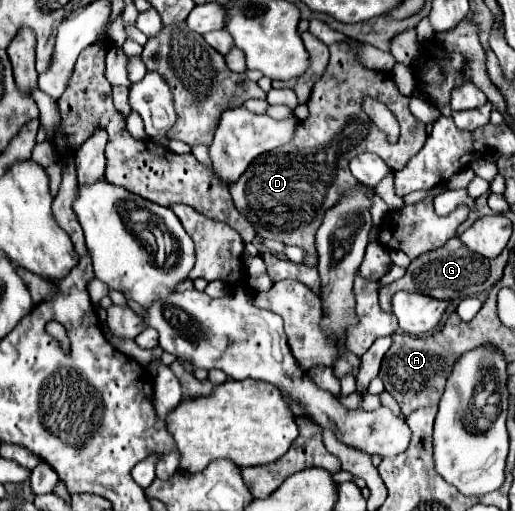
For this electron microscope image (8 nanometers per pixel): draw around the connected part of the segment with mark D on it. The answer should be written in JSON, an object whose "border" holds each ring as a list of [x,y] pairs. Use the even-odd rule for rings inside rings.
{"border":[[[348,43],[330,45],[330,65],[324,71],[322,79],[313,87],[310,101],[308,101],[308,109],[310,113],[308,119],[300,123],[296,137],[288,145],[276,149],[274,153],[264,153],[262,157],[258,157],[250,165],[250,169],[246,169],[246,173],[238,179],[238,183],[230,185],[230,195],[234,199],[236,209],[250,221],[250,225],[254,225],[256,235],[262,239],[274,239],[274,241],[280,241],[284,245],[296,245],[296,247],[304,249],[304,253],[306,253],[304,265],[314,263],[314,231],[318,229],[324,213],[350,187],[356,185],[356,179],[352,177],[352,173],[348,169],[350,159],[354,155],[372,151],[382,159],[390,159],[392,169],[402,169],[410,161],[410,157],[414,157],[426,143],[426,125],[410,113],[410,97],[406,97],[398,91],[398,87],[394,85],[394,81],[388,73],[382,75],[380,71],[366,69],[358,61],[356,53],[352,51],[352,47]],[[366,97],[374,97],[374,99],[386,103],[386,107],[390,107],[390,111],[398,119],[400,137],[396,143],[386,141],[386,135],[364,113],[362,101]]]}

